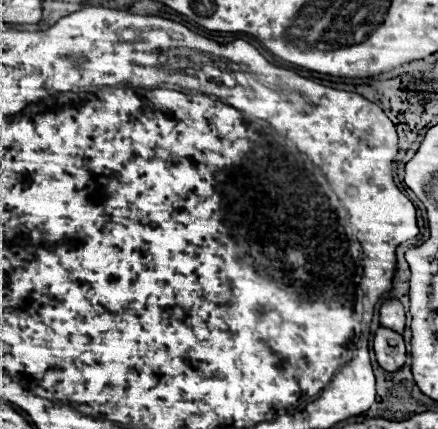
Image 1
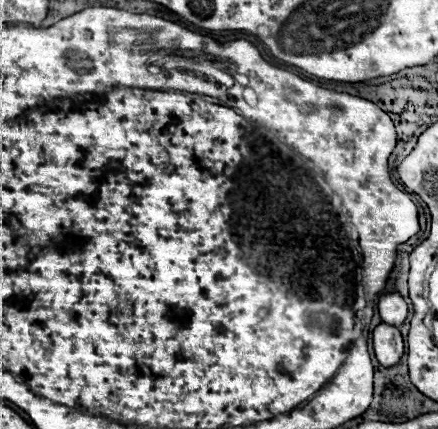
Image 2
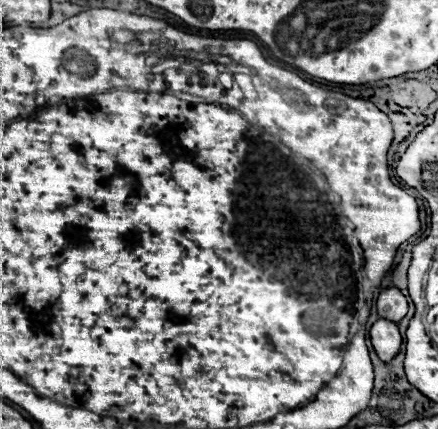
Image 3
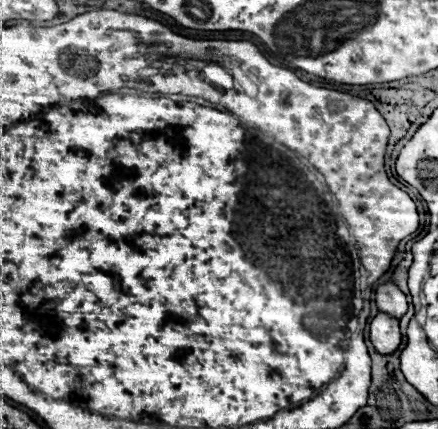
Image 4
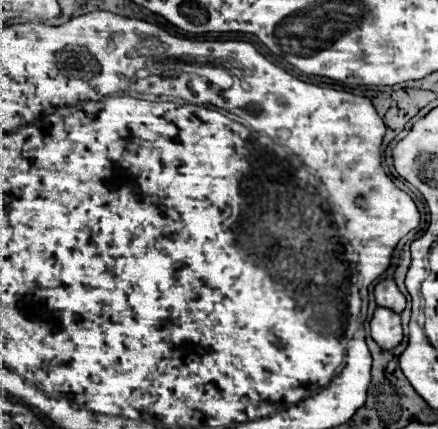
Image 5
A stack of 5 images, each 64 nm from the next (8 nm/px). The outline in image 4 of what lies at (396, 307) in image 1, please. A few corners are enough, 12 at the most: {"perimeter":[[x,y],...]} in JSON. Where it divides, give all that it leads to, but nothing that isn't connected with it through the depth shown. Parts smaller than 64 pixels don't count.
{"perimeter":[[392,282],[376,288],[380,312],[402,318],[408,310],[404,292]]}

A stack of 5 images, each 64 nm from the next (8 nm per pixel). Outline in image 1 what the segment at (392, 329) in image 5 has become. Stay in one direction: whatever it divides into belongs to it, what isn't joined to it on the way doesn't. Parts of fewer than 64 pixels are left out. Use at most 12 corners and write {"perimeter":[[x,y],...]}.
{"perimeter":[[378,328],[374,354],[386,372],[406,362],[404,338],[388,328]]}

